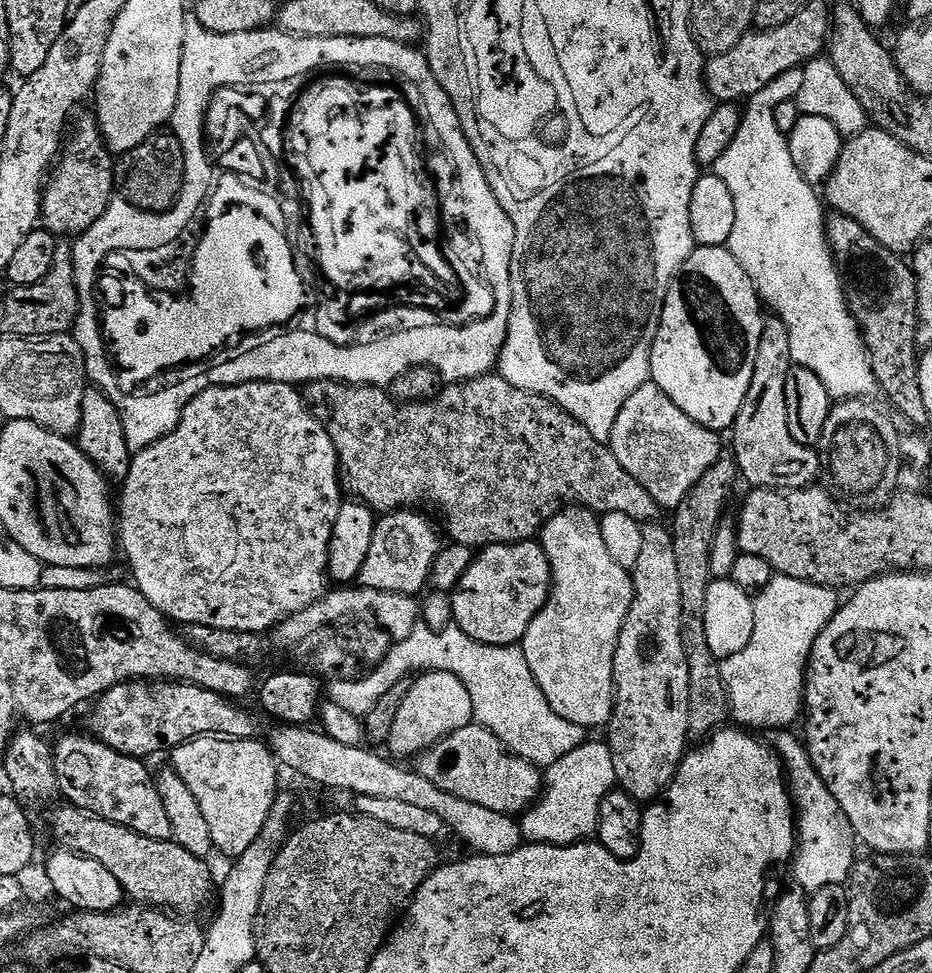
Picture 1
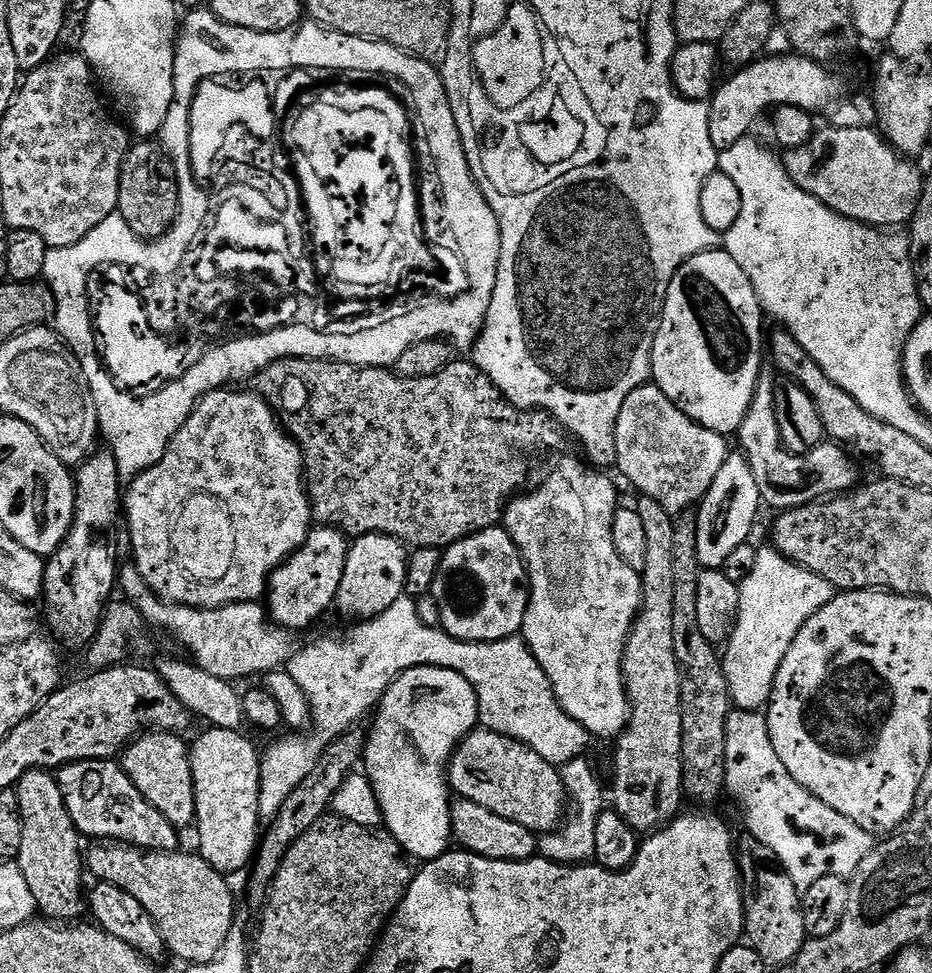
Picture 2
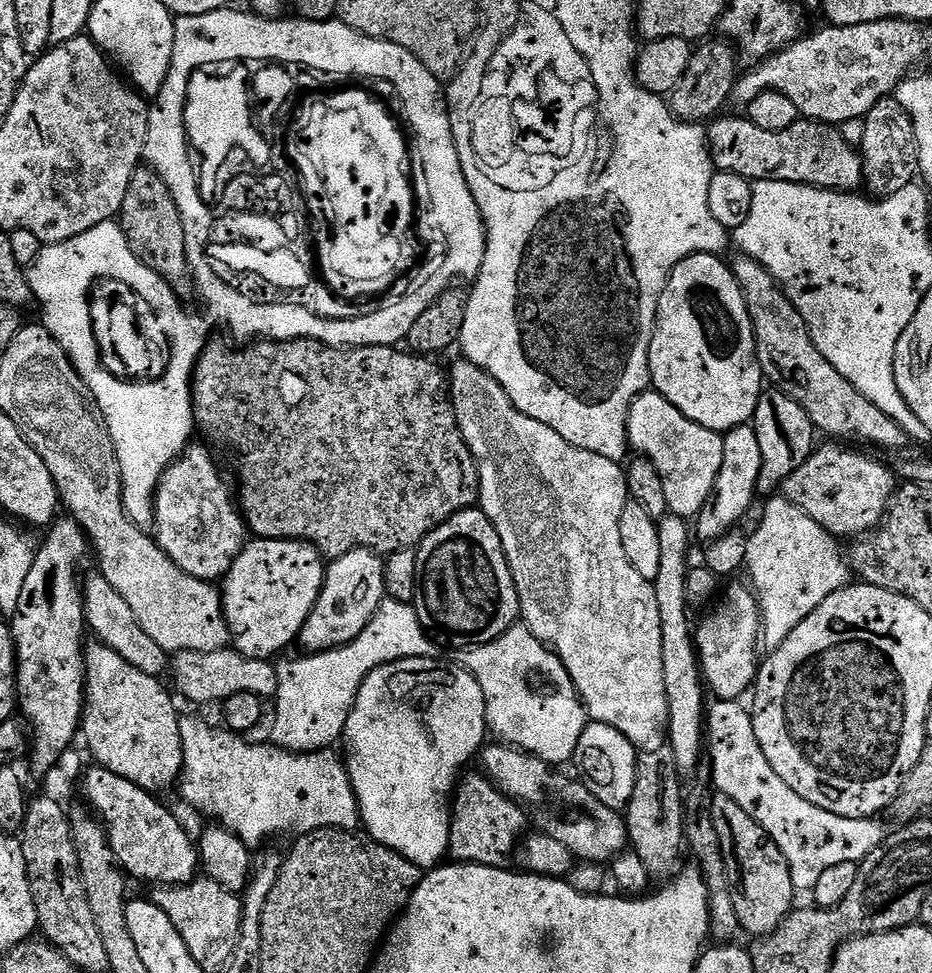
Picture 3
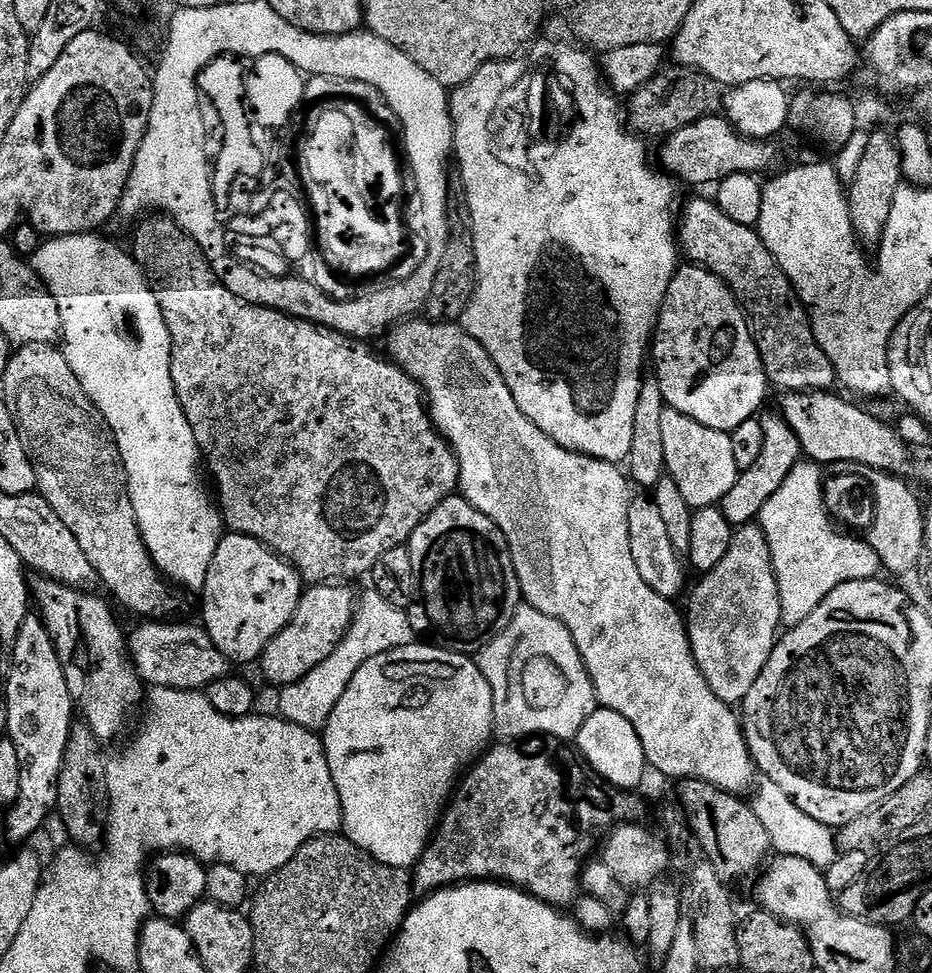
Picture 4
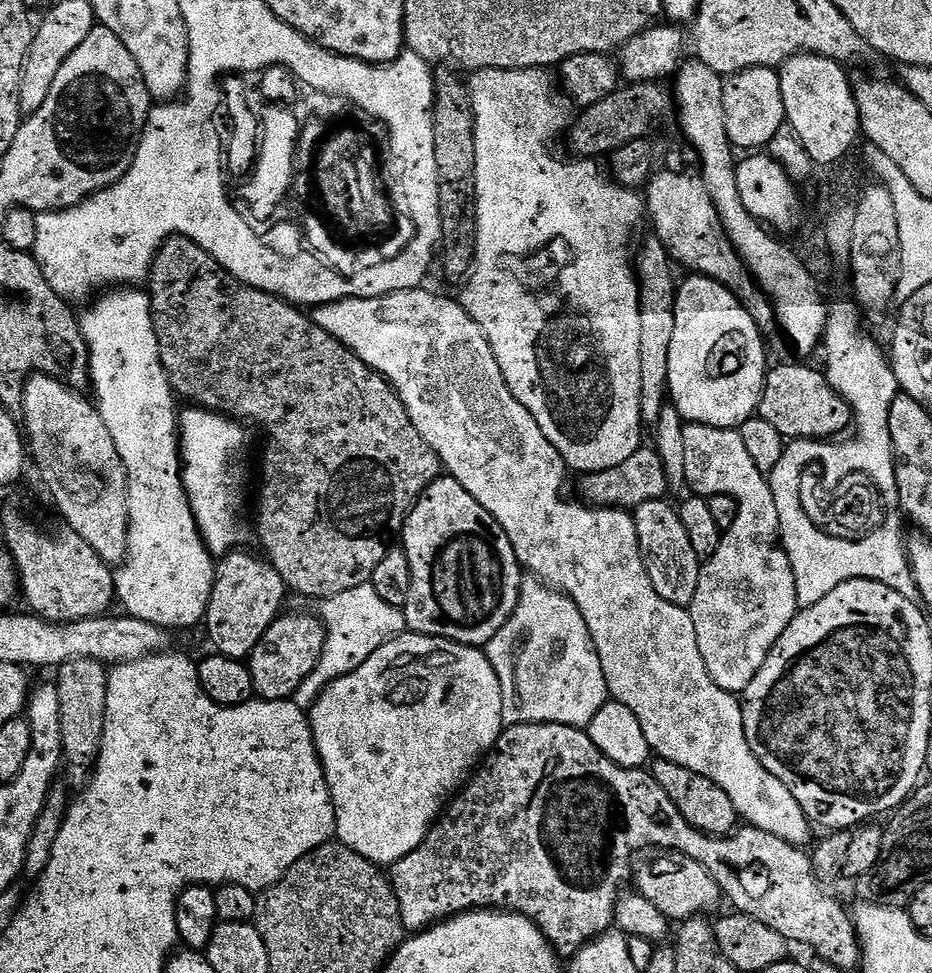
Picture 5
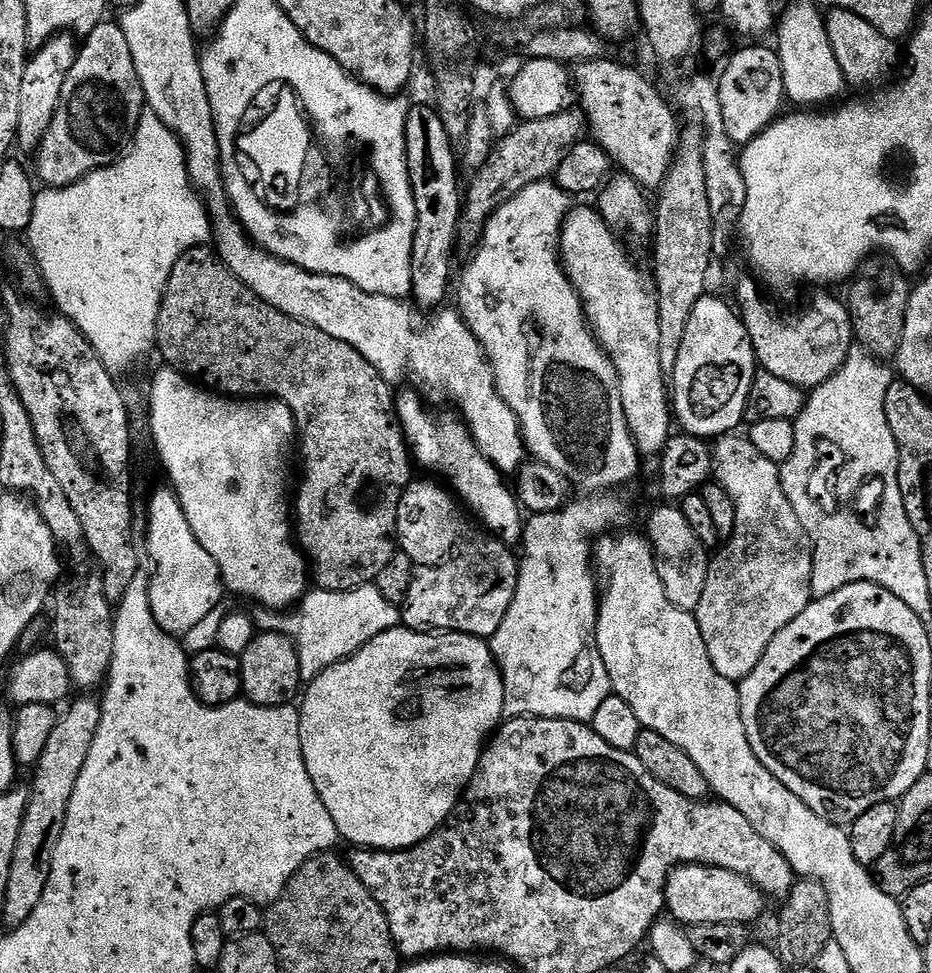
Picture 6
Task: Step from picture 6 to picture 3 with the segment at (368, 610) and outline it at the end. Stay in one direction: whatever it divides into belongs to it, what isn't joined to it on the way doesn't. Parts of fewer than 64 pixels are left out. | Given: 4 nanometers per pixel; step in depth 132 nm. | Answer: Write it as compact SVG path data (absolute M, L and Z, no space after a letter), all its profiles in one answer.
M385 598L366 630L350 643L328 652L300 654L297 660L281 659L276 664L278 690L274 697L276 717L272 720L271 743L295 753L331 749L332 743L343 737L358 690L371 672L390 662L431 656L433 652L434 641L422 626L415 607Z

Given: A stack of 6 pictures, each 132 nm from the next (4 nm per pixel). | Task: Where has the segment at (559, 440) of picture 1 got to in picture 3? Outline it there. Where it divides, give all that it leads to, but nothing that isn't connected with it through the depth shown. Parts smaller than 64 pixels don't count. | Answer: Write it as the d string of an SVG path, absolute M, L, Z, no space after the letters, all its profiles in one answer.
M264 338L259 342L240 346L235 352L224 344L209 343L200 355L196 371L192 374L192 415L195 427L204 431L203 439L217 453L233 452L240 463L241 488L240 492L238 488L238 507L247 531L262 540L305 540L306 543L313 544L326 558L350 554L350 550L359 548L391 554L398 550L416 548L434 529L442 526L442 522L473 507L480 498L480 466L460 432L456 411L452 405L449 377L445 369L443 372L436 363L435 359L413 354L396 346L335 348L334 345L323 344L320 340Z

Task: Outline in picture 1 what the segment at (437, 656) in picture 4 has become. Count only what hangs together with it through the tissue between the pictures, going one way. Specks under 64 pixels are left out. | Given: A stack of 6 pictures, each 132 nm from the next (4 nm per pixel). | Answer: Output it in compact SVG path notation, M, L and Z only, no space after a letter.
M426 672L415 677L412 688L398 706L396 716L392 720L392 727L386 733L386 739L398 755L415 757L450 733L462 730L468 724L473 723L473 720L472 703L470 694L466 694L466 686L462 686L462 682L458 682L458 678L454 678L454 674L449 672Z

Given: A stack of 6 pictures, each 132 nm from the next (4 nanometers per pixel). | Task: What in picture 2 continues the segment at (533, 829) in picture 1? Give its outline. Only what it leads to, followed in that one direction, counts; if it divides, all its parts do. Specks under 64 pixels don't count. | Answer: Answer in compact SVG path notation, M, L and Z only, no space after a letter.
M588 758L571 760L560 768L560 777L568 795L566 815L555 832L545 832L539 837L538 852L543 859L555 864L579 866L591 864L596 859L594 826L598 826L600 813L606 808L606 788L600 785L600 776L592 769Z

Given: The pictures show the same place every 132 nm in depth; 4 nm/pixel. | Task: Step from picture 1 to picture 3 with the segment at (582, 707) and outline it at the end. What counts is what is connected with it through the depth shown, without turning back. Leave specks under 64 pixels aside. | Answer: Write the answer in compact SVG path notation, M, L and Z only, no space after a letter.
M463 358L457 360L452 372L450 368L452 405L456 411L458 426L464 435L464 441L470 446L480 466L478 507L486 514L486 518L490 518L494 530L498 530L498 538L502 538L502 550L506 554L510 574L514 578L514 586L518 590L523 623L543 644L551 646L566 666L576 687L576 693L580 695L580 700L584 703L584 711L587 712L589 721L614 726L619 732L626 734L629 742L641 753L658 750L665 743L668 726L667 694L663 686L662 619L659 618L658 600L655 597L653 581L642 578L642 574L638 574L638 570L630 566L630 558L626 558L626 550L622 550L620 519L622 510L630 502L625 469L615 460L602 458L602 454L590 454L590 450L570 446L570 442L566 442L562 434L550 430L550 426L542 426L542 422L534 422L534 418L517 410L514 402L510 402L506 390L502 390L500 383L489 372L482 370L476 364L471 364L469 360Z

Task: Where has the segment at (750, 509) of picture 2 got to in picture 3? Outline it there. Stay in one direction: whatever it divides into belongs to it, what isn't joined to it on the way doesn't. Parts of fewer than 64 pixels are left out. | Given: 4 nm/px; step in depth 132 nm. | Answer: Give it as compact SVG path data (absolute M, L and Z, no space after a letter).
M751 423L740 424L737 428L731 428L723 433L724 445L722 446L722 470L718 470L714 500L717 500L728 512L699 513L700 521L694 524L695 535L701 536L707 542L714 542L722 538L722 534L733 531L740 520L736 512L744 512L752 504L752 499L757 499L758 478L762 470L762 446L758 446L758 434L752 429Z

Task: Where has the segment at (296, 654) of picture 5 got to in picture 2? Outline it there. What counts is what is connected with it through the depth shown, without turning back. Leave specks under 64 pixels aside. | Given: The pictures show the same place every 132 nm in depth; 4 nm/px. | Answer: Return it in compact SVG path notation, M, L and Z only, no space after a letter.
M381 532L357 536L351 541L346 570L342 570L342 586L338 586L335 611L353 616L356 622L373 620L382 610L405 595L404 583L408 573L409 549L398 538L384 536Z

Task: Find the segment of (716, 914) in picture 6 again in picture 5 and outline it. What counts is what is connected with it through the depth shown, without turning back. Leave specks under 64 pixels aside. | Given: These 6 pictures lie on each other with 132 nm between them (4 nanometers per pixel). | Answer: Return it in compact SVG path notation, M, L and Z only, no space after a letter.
M650 848L640 853L634 861L635 891L645 896L669 921L683 922L692 916L704 916L722 900L718 882L694 858L675 850Z

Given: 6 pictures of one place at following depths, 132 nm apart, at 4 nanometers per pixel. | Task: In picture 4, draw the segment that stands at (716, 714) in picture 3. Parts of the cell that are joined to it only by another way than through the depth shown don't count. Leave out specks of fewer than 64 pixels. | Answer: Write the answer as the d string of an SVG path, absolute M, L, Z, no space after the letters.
M763 779L755 789L756 796L752 798L755 814L762 821L762 826L770 836L773 849L779 854L802 858L821 870L826 870L836 860L838 849L833 829L817 822L808 814L803 813L795 802L780 786Z

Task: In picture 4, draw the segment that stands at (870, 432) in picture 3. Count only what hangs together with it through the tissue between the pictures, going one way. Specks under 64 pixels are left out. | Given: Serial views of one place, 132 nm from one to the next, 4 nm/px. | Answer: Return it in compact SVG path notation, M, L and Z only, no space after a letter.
M696 196L688 205L683 205L682 211L678 216L678 248L682 253L683 259L690 264L697 264L699 268L704 268L708 272L712 272L719 280L723 280L733 294L736 300L740 303L740 307L744 310L744 315L748 317L748 326L752 329L752 335L756 337L756 345L758 346L758 354L762 358L762 366L764 372L768 376L768 383L773 389L780 388L784 392L826 392L837 387L838 381L836 378L836 371L830 362L830 358L826 358L826 354L822 350L822 346L818 346L818 338L814 338L814 330L812 329L812 320L808 316L808 309L805 308L804 303L800 300L800 295L796 293L795 288L792 287L790 278L786 278L786 274L782 270L782 266L778 266L778 262L774 258L774 254L770 254L770 250L766 250L766 242L762 242L759 231L753 226L742 226L738 222L734 222L734 218L722 211L715 199L708 198L703 200L702 197Z

